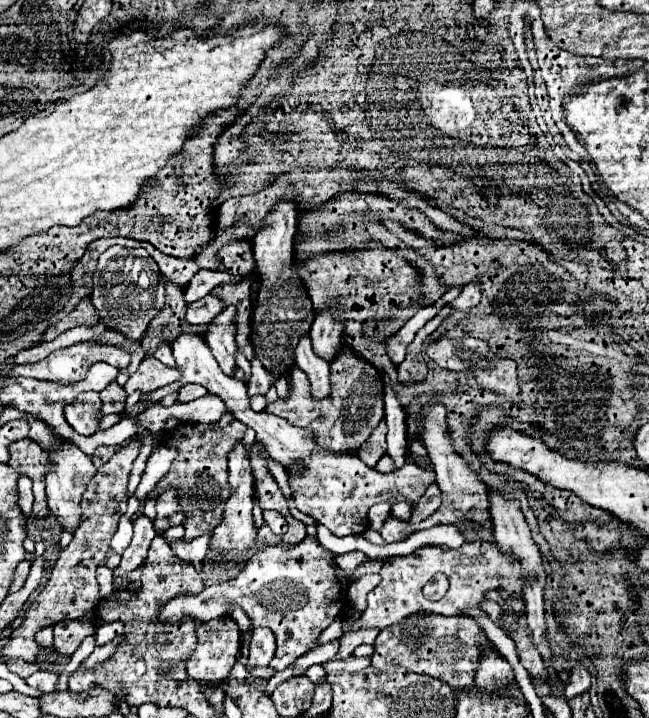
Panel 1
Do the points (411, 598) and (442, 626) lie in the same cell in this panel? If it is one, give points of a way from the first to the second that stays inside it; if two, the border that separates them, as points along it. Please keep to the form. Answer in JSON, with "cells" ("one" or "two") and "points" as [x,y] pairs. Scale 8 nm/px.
{"cells":"two","points":[[379,631],[387,629],[389,626],[399,625],[401,622],[406,621],[407,618],[414,617],[418,613],[431,613],[448,617],[467,614]]}

